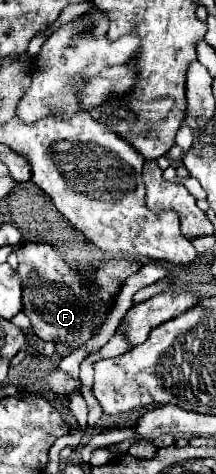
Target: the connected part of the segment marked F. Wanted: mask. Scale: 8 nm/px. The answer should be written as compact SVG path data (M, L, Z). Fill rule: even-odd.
M26 242L16 250L16 256L20 260L16 274L24 282L22 312L26 312L26 316L30 318L34 334L46 342L64 340L74 348L82 346L86 340L92 338L92 334L96 334L100 324L110 314L112 298L120 292L124 280L140 270L138 264L126 260L110 260L96 270L94 288L88 290L88 286L80 280L78 272L68 268L66 262L54 252L50 244Z

